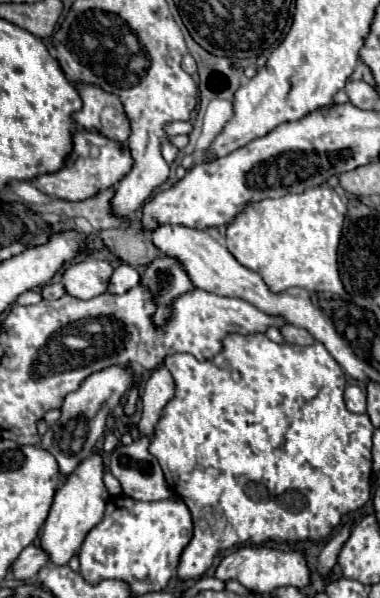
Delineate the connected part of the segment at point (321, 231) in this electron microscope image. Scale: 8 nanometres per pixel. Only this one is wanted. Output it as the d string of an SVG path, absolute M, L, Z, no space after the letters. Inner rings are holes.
M330 186L310 188L302 194L286 194L282 198L268 198L262 202L248 204L232 224L226 228L226 248L246 266L248 270L258 270L262 280L270 290L288 290L288 288L304 288L314 292L334 292L342 294L342 282L338 274L338 242L342 234L342 224L346 216L346 204Z

